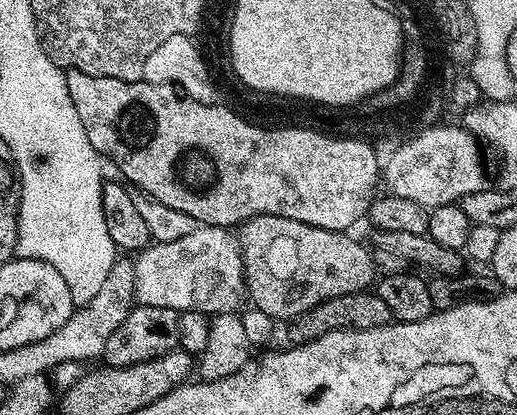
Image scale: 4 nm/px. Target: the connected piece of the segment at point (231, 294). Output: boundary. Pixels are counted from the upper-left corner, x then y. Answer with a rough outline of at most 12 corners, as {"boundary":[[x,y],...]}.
{"boundary":[[198,224],[136,255],[143,306],[240,311],[241,247]]}

